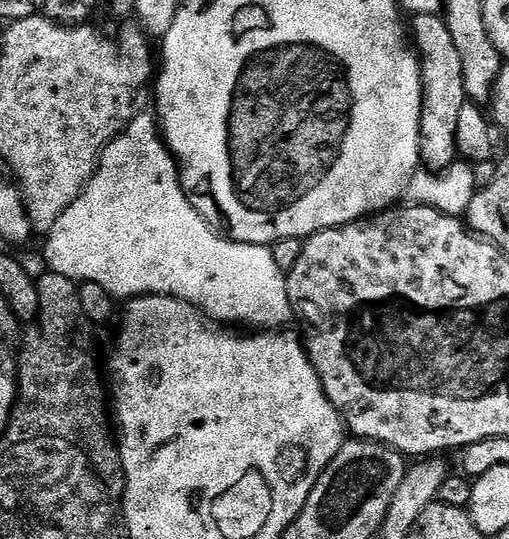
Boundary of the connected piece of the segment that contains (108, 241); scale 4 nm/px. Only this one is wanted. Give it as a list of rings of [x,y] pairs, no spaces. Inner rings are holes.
[[[141,111],[115,140],[111,140],[104,147],[104,152],[100,155],[100,166],[93,174],[91,182],[84,187],[83,194],[65,210],[62,218],[58,218],[58,222],[54,222],[51,232],[46,236],[48,245],[44,248],[44,256],[48,259],[47,267],[71,280],[102,286],[102,290],[106,290],[124,302],[138,296],[176,296],[188,304],[196,305],[205,316],[213,321],[223,322],[228,326],[245,324],[248,327],[245,329],[248,330],[283,329],[287,325],[284,323],[290,318],[293,319],[294,313],[288,297],[286,274],[278,266],[278,262],[274,262],[271,247],[262,244],[239,244],[237,240],[229,240],[227,236],[217,232],[212,225],[207,224],[202,218],[202,214],[198,214],[198,210],[194,210],[194,206],[188,200],[188,195],[184,193],[184,185],[176,158],[168,151],[168,145],[164,142],[157,117],[151,111],[148,112]]]

